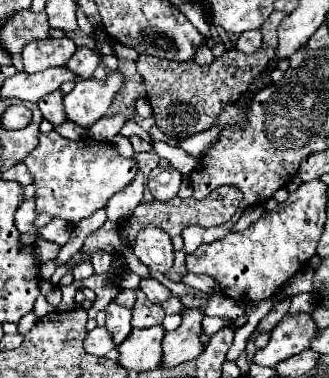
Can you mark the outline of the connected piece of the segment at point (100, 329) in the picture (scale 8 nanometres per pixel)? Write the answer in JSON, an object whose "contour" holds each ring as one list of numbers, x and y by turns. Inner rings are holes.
{"contour":[[97,326,95,330,91,330,87,334,87,340,85,340,85,350,89,354,95,354,95,356,105,356,109,350,115,348,115,342,111,338,111,334,107,332,105,326]]}

